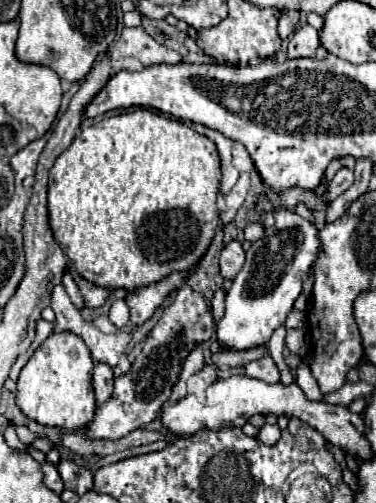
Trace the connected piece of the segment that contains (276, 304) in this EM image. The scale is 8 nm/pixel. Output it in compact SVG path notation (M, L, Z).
M276 208L274 220L274 226L268 228L260 240L252 242L246 252L246 264L226 292L226 312L216 326L218 342L224 348L248 350L266 344L272 332L284 324L302 292L304 280L314 272L316 256L322 248L316 224L288 208Z

